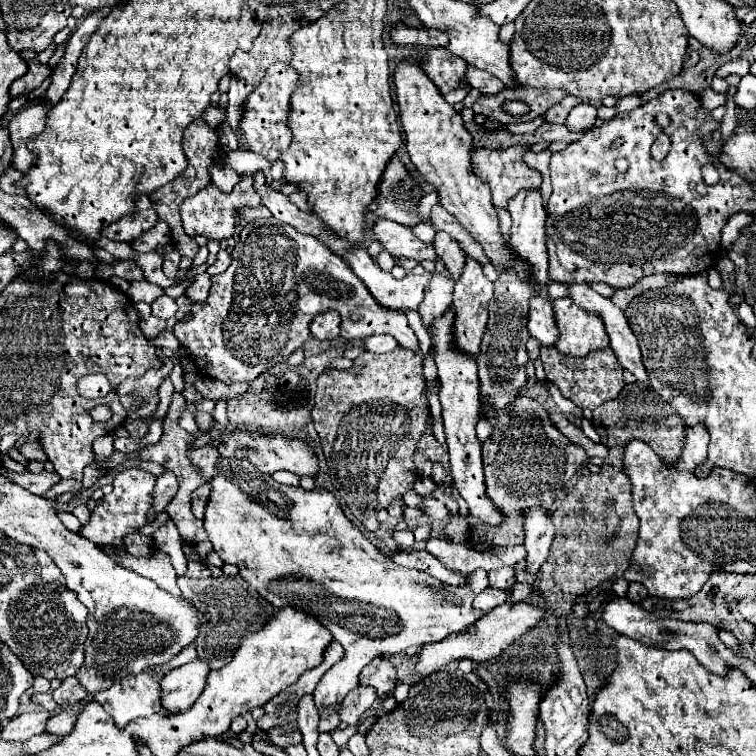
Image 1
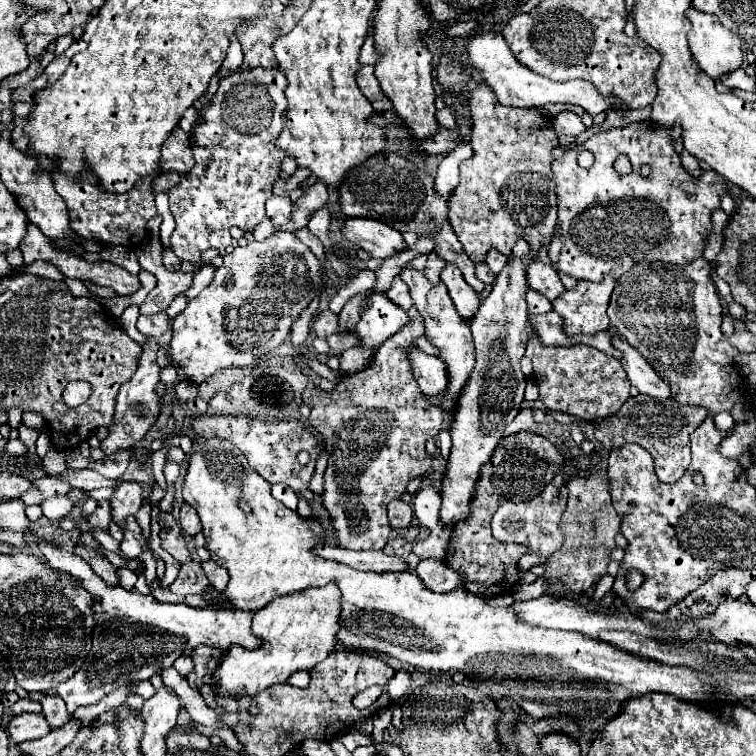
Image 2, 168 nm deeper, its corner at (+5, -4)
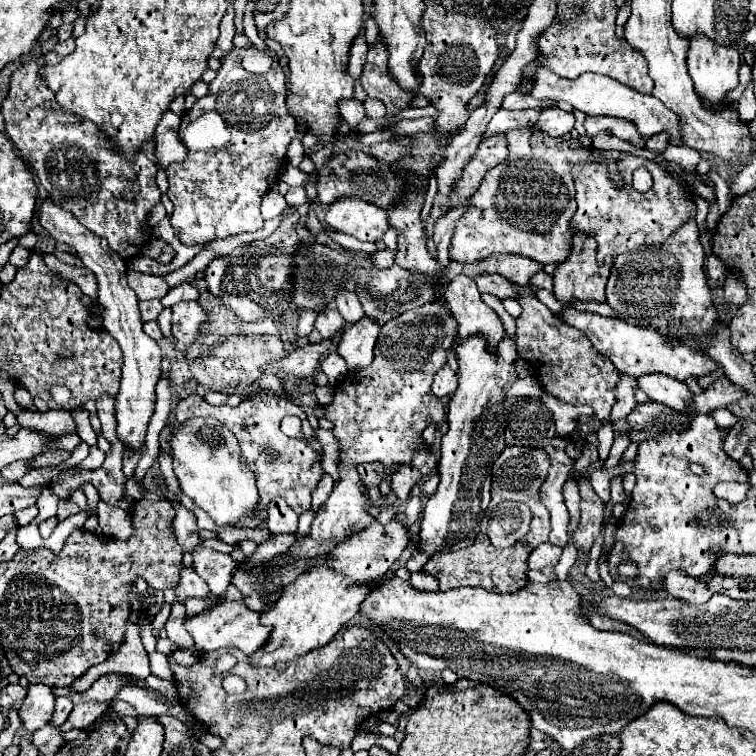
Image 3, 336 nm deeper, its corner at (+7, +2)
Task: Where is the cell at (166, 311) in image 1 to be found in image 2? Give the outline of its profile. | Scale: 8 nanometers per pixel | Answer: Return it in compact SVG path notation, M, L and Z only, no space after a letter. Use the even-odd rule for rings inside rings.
M158 313L158 315L150 315L150 317L140 315L136 327L138 327L138 331L140 331L142 335L158 339L158 337L164 335L166 329L168 329L168 317L166 317L166 313Z

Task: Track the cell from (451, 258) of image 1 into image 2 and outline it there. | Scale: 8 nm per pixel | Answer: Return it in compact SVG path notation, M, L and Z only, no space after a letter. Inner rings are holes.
M446 265L446 269L442 271L440 279L442 279L442 283L448 287L450 299L454 301L456 311L458 311L458 315L462 317L462 321L464 321L464 323L472 321L472 317L476 315L476 311L478 311L478 307L480 307L478 293L464 281L464 277L462 277L460 271L458 271L458 267L454 267L454 265Z

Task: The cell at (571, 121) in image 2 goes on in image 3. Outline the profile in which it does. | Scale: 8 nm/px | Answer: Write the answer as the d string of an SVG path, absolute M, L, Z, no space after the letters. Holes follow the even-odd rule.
M550 107L540 113L538 129L548 133L550 137L562 137L574 129L574 113L568 113L560 107Z

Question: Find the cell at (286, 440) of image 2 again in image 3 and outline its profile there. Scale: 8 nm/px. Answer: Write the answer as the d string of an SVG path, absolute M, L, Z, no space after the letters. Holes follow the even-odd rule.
M188 395L176 407L176 419L178 419L178 423L184 423L184 421L188 421L192 417L200 417L200 415L202 417L214 417L214 419L218 419L222 425L226 425L238 437L242 455L246 457L250 469L256 475L256 485L258 485L258 491L260 491L260 515L254 517L254 519L246 517L244 521L238 523L240 527L252 527L252 529L260 527L266 521L266 517L268 517L266 507L272 501L272 497L284 497L288 501L288 505L298 515L302 515L304 511L310 509L312 491L316 489L316 483L322 477L320 459L318 459L318 455L314 453L314 449L306 441L290 439L290 437L286 437L280 431L280 421L282 421L284 415L298 415L302 419L302 433L304 433L304 437L312 437L314 435L314 429L312 429L310 421L308 421L306 413L298 405L294 405L288 399L266 397L264 395L264 397L246 399L246 401L242 401L236 407L226 407L226 405L212 407L212 405L208 405L204 401L204 397L200 397L200 395Z

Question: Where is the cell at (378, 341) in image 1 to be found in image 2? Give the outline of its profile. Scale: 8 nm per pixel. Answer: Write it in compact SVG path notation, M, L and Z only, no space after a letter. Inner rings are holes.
M352 347L352 349L346 349L342 355L340 355L340 367L338 371L344 375L344 373L354 373L354 371L362 371L362 367L368 367L372 355L366 355L366 351L362 351L362 347Z

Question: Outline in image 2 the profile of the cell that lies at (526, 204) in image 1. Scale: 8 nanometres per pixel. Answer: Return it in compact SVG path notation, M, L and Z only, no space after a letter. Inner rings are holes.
M518 243L518 247L514 247L514 255L518 255L518 259L510 259L508 265L500 271L490 295L482 301L478 315L470 323L476 347L476 365L460 391L450 423L452 449L442 473L440 491L440 523L446 527L454 527L456 523L470 517L470 503L476 497L480 469L492 459L492 453L504 437L504 429L518 415L520 403L524 401L526 379L520 371L520 359L532 331L526 315L526 267L532 261L522 259L522 255L526 255L526 243Z

